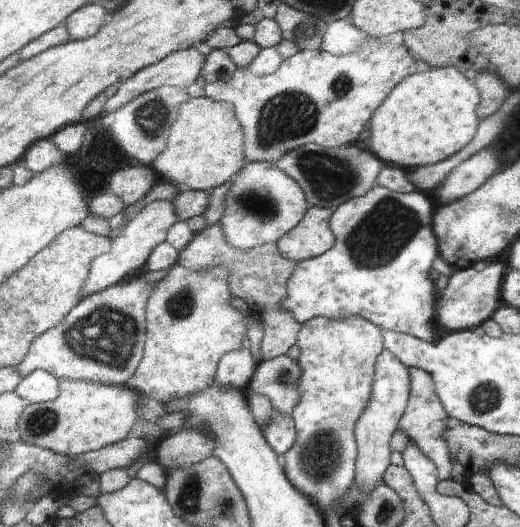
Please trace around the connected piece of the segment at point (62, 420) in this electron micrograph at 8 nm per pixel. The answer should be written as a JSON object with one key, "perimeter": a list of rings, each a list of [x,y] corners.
{"perimeter":[[[87,381],[60,382],[62,391],[56,400],[41,404],[28,403],[24,408],[17,427],[22,442],[58,454],[76,456],[126,439],[132,425],[136,423],[136,391],[130,391],[127,386],[109,386]]]}

